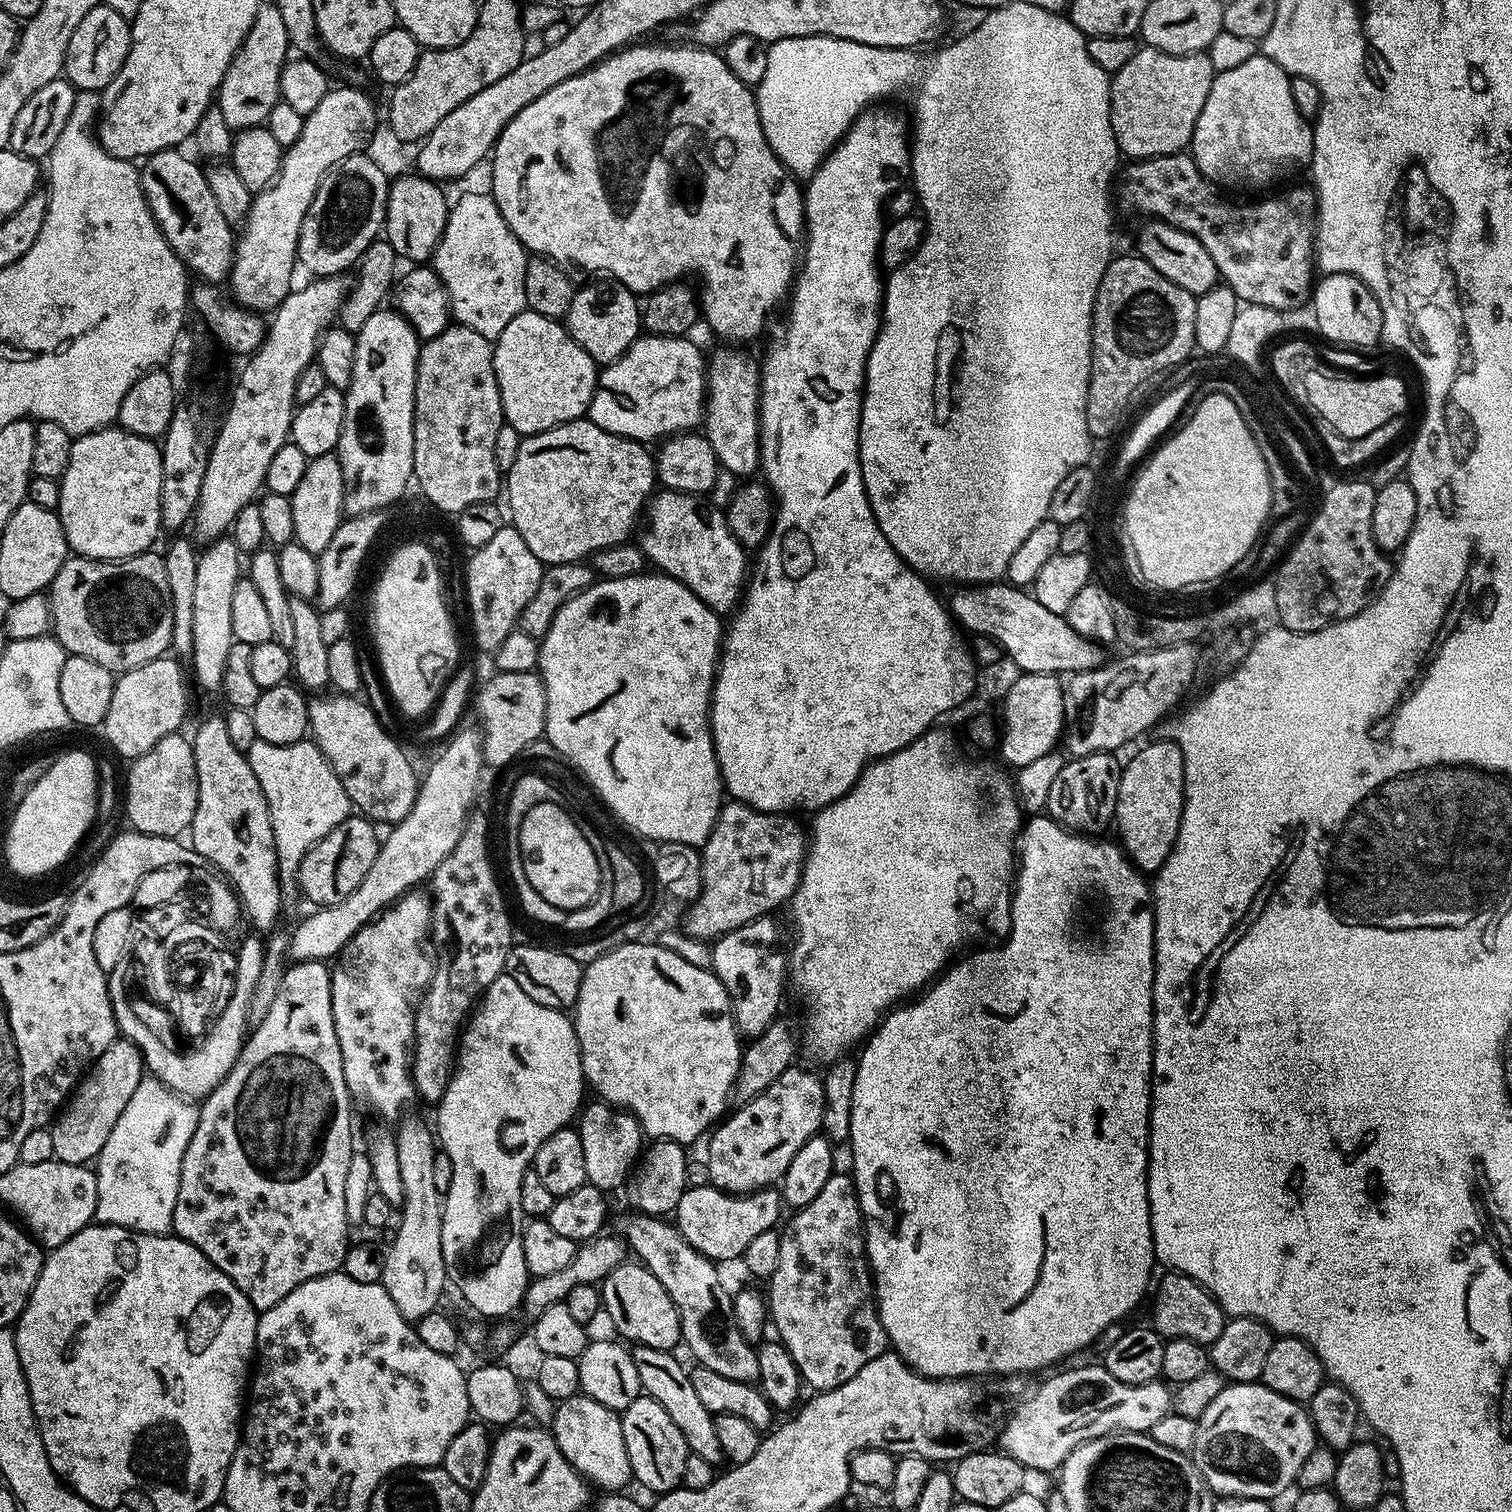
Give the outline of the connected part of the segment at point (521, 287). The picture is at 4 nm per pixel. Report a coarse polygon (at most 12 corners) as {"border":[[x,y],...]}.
{"border":[[487,191],[448,209],[430,261],[457,325],[495,342],[529,253]]}

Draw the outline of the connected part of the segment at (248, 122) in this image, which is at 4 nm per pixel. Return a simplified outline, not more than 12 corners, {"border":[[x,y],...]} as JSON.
{"border":[[262,2],[220,83],[226,126],[267,125],[290,45]]}

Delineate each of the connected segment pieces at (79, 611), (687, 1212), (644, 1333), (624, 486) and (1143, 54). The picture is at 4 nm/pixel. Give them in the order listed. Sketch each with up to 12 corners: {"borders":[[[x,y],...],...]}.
{"borders":[[[149,550],[64,561],[64,651],[123,674],[172,648],[170,581]],[[688,1186],[682,1238],[713,1262],[739,1261],[784,1211],[775,1187]],[[639,1262],[602,1281],[602,1308],[633,1345],[681,1343],[680,1315]],[[587,418],[523,437],[511,527],[545,566],[625,543],[658,484]],[[1137,47],[1112,77],[1129,161],[1183,152],[1212,85],[1204,52]]]}

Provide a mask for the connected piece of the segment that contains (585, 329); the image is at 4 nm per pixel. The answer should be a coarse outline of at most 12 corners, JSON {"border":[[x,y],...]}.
{"border":[[611,278],[576,288],[566,317],[597,365],[642,332],[637,293]]}

